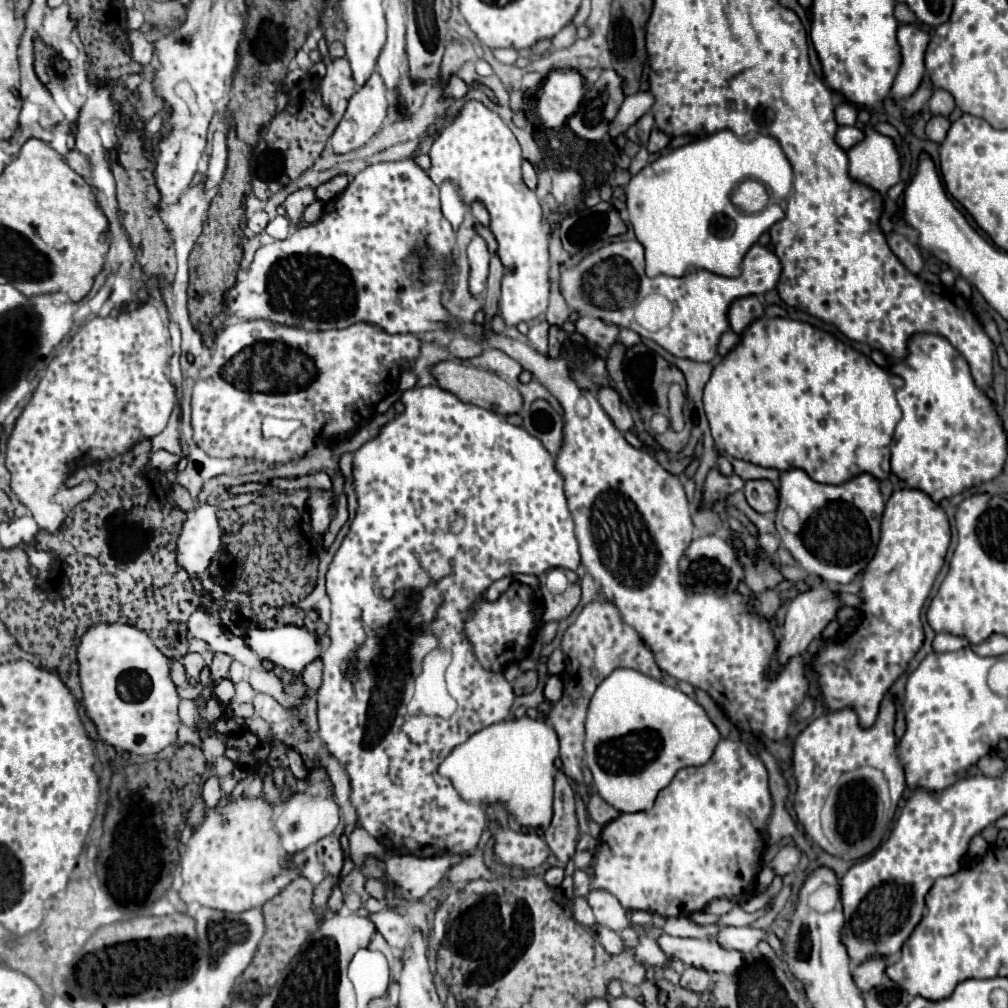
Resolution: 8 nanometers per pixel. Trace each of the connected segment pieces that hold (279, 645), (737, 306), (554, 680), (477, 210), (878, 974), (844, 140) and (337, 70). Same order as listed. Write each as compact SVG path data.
M277 626L273 630L253 628L245 642L265 660L281 666L293 674L305 670L307 664L321 656L319 636L301 626Z
M747 296L743 300L735 300L729 308L729 324L735 334L743 334L753 320L763 314L763 306L757 296Z
M550 675L545 682L544 696L551 702L558 702L563 694L563 682L561 675Z
M475 200L471 204L471 212L473 212L473 216L475 216L477 222L481 222L483 226L489 226L489 212L487 212L487 208L479 200Z
M867 960L867 964L853 966L851 974L859 992L867 994L871 988L879 988L879 982L885 976L885 960Z
M841 126L839 130L837 130L837 136L835 136L835 140L837 140L837 144L841 146L841 148L851 148L851 146L855 146L859 140L863 138L863 132L859 130L859 128L855 128L855 126Z
M327 58L325 66L327 74L321 80L321 94L327 108L331 108L331 112L335 112L335 118L339 120L347 110L349 98L355 94L351 66L347 58Z

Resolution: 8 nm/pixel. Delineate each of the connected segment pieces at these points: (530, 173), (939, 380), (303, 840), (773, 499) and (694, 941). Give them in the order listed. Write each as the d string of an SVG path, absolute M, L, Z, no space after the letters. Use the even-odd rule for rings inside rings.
M525 160L523 162L523 182L527 184L527 188L535 190L537 188L537 174L535 174L535 168Z
M913 336L909 356L895 362L891 372L905 382L897 392L903 420L891 440L893 474L909 488L927 492L935 502L1001 474L1007 458L1007 436L1001 420L991 400L975 386L969 364L943 336Z
M307 764L307 766L311 768L311 776L307 776L307 780L303 782L305 790L293 794L285 802L281 814L275 820L275 828L281 836L281 844L287 854L295 854L295 852L305 850L309 844L317 842L319 838L329 836L335 830L335 826L339 824L339 808L333 802L333 796L325 784L325 772L313 764Z
M747 480L743 492L753 510L761 514L769 514L777 510L779 492L769 480Z
M669 934L659 936L659 946L679 958L685 966L693 966L705 972L723 972L733 976L745 962L747 956L739 950L727 950L713 938L673 938Z

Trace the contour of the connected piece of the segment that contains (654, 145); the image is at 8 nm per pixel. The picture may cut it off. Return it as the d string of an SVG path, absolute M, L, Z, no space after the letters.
M653 128L653 132L651 132L651 138L649 138L649 144L647 144L647 150L649 152L661 152L667 144L669 144L669 136L667 134L663 134L663 132L659 132L657 128Z

